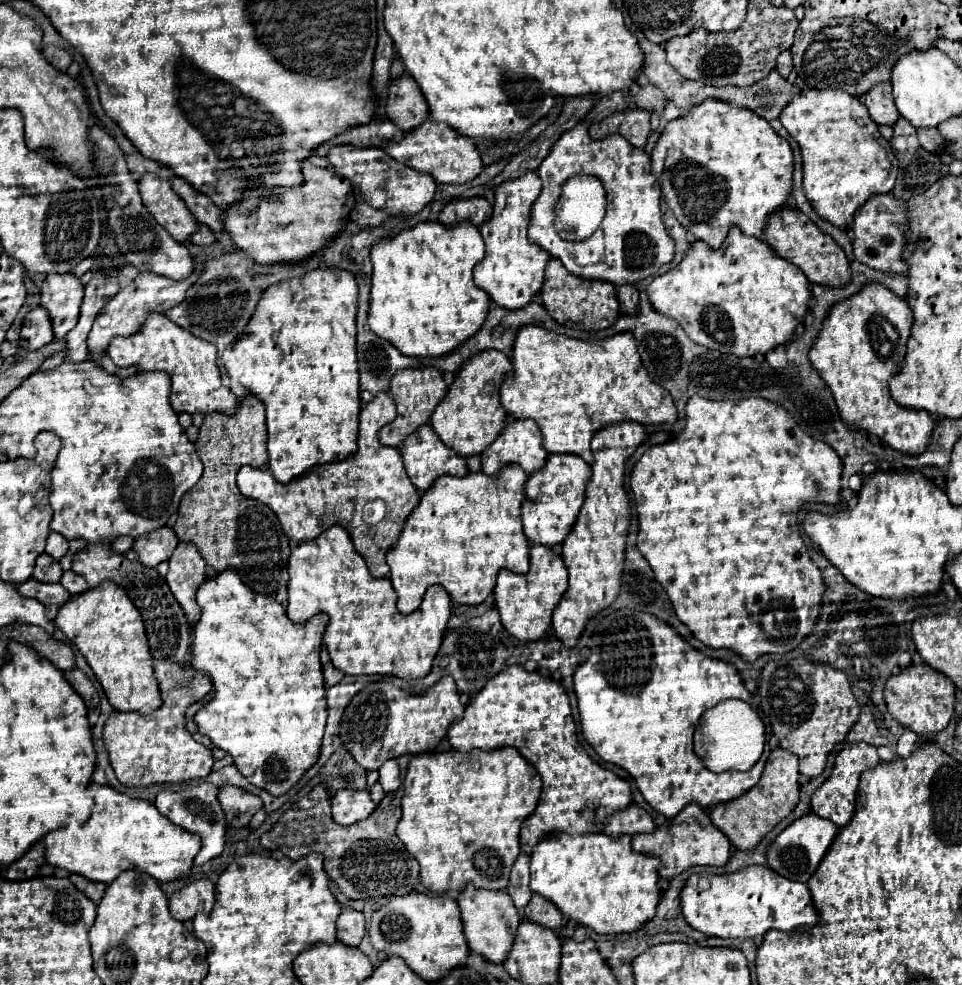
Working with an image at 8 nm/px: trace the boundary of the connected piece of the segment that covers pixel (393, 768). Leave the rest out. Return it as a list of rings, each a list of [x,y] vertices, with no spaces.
[[[388,759],[378,771],[380,771],[380,783],[386,793],[392,793],[400,787],[400,773],[398,773],[396,759]]]

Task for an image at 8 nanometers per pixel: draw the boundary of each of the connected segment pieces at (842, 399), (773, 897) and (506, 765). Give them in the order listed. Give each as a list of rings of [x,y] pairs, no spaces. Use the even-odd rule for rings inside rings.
[[[868,283],[860,295],[834,303],[808,353],[810,363],[832,389],[840,415],[848,425],[880,437],[896,451],[918,455],[928,447],[934,419],[928,411],[900,407],[892,401],[888,379],[902,367],[904,347],[912,325],[908,302],[888,287]]]
[[[748,865],[736,873],[726,875],[690,875],[684,891],[680,893],[680,901],[684,919],[688,919],[692,929],[724,939],[756,937],[770,929],[794,931],[798,927],[812,927],[818,923],[808,885],[784,879],[766,865]]]
[[[500,747],[496,751],[470,751],[470,753],[444,751],[444,753],[414,755],[410,759],[410,763],[408,763],[408,769],[406,769],[404,797],[402,797],[402,819],[400,819],[398,827],[396,827],[396,835],[406,845],[406,849],[414,855],[414,859],[420,863],[422,885],[426,889],[430,889],[432,893],[446,893],[450,889],[460,891],[466,883],[476,883],[476,887],[484,887],[484,889],[506,889],[510,867],[512,867],[512,863],[516,861],[516,857],[520,853],[520,825],[532,813],[532,809],[536,807],[540,787],[542,787],[542,781],[540,781],[538,771],[514,747]]]

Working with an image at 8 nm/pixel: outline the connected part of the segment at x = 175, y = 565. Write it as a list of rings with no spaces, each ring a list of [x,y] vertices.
[[[178,543],[170,559],[170,571],[166,575],[166,581],[176,601],[182,605],[190,625],[194,625],[200,619],[200,609],[196,605],[194,593],[204,579],[206,579],[206,563],[200,551],[196,551],[196,545]]]

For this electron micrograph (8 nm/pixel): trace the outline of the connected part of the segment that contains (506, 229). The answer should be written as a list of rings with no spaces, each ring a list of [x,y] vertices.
[[[526,171],[520,177],[506,179],[496,185],[494,211],[488,221],[480,225],[486,243],[486,257],[474,267],[474,283],[484,289],[492,301],[506,309],[520,309],[532,301],[544,281],[544,267],[550,255],[528,239],[530,205],[536,201],[542,183],[536,171]]]

